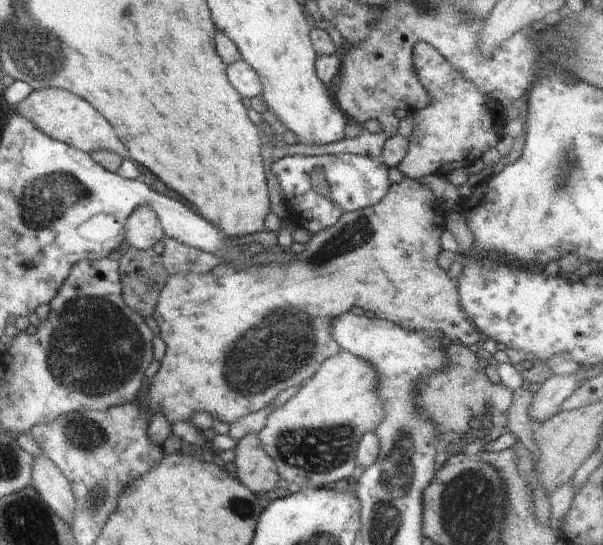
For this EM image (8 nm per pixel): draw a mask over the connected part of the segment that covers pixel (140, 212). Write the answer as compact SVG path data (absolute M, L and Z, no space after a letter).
M138 206L131 212L123 229L126 246L146 251L152 249L164 230L152 208Z

